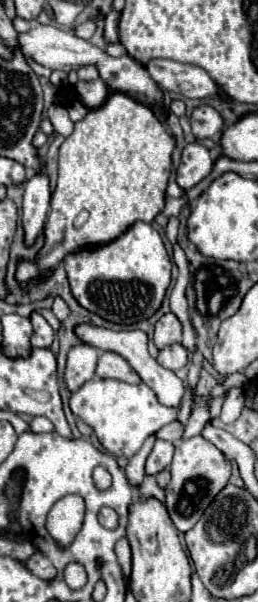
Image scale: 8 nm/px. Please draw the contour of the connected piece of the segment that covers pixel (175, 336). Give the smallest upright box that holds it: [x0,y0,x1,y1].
[154,313,182,349]

